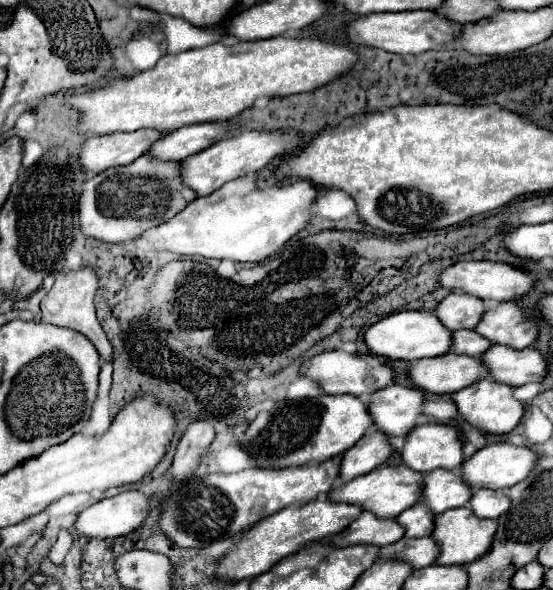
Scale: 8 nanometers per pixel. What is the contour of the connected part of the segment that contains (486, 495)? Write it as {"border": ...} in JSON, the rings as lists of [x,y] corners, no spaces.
{"border":[[[477,490],[469,506],[481,518],[499,518],[509,510],[511,500],[503,490]]]}

